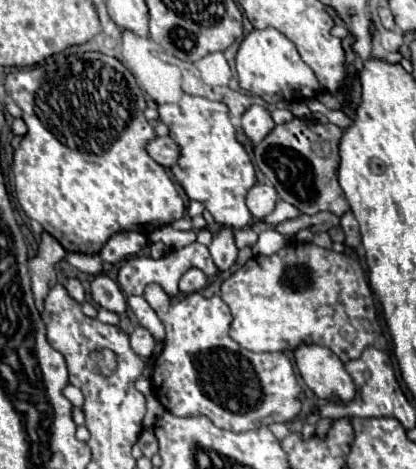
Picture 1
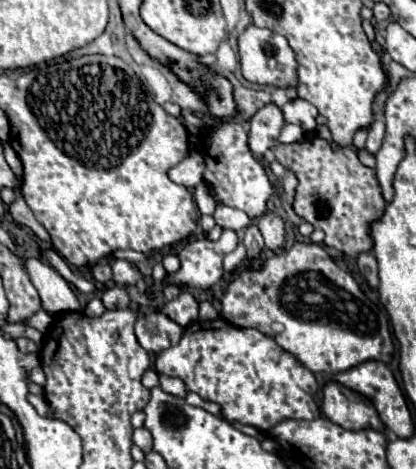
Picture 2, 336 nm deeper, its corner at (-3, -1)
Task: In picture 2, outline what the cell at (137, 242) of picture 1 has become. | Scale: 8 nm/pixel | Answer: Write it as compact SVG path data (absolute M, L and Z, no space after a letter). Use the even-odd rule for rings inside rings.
M96 265L96 267L92 269L92 275L94 275L94 279L96 279L98 283L106 283L106 281L112 279L112 267L110 267L110 265Z

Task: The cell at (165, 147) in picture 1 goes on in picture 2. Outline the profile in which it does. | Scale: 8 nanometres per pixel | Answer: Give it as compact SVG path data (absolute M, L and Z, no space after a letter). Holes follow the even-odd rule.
M196 151L188 153L186 159L182 159L176 167L170 169L170 179L184 187L196 187L204 181L204 157Z

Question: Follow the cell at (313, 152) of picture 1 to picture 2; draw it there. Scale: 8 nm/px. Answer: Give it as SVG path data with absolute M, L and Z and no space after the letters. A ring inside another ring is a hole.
M312 137L292 145L278 145L274 155L286 169L292 169L300 181L294 199L296 215L324 231L326 247L334 247L346 257L372 251L374 241L370 227L382 217L386 203L374 169L364 167L352 147L338 147L320 137Z

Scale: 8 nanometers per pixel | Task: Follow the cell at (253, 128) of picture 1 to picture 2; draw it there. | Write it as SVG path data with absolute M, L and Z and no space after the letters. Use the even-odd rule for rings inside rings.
M270 103L264 105L252 119L250 119L252 127L250 127L250 149L254 155L264 155L268 149L272 149L276 145L276 139L280 135L280 129L284 127L284 115L282 111Z

